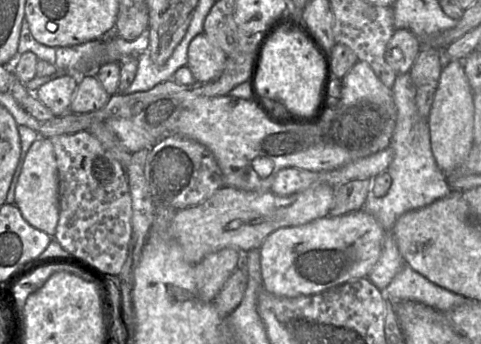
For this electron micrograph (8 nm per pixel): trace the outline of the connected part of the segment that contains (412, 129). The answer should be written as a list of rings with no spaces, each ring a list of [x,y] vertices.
[[[410,74],[397,75],[392,88],[393,99],[397,108],[397,120],[390,147],[394,158],[387,169],[392,178],[388,193],[383,197],[375,197],[369,192],[361,210],[372,214],[384,231],[391,231],[397,219],[406,212],[424,208],[444,198],[452,191],[447,175],[438,167],[430,144],[428,118],[419,115],[415,103],[417,87],[413,84]]]

